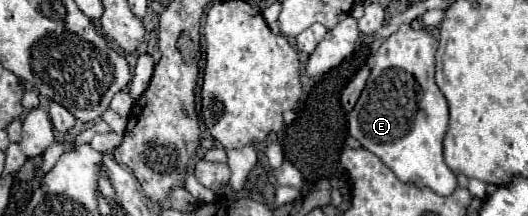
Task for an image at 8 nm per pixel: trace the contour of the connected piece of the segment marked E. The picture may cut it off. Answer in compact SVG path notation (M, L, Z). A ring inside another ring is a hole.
M401 25L399 31L389 35L375 55L371 77L349 115L349 135L355 137L363 149L375 153L403 183L427 187L437 195L451 195L457 189L455 173L443 161L443 137L449 123L449 109L443 93L435 85L435 51L437 39L427 29L413 29Z

